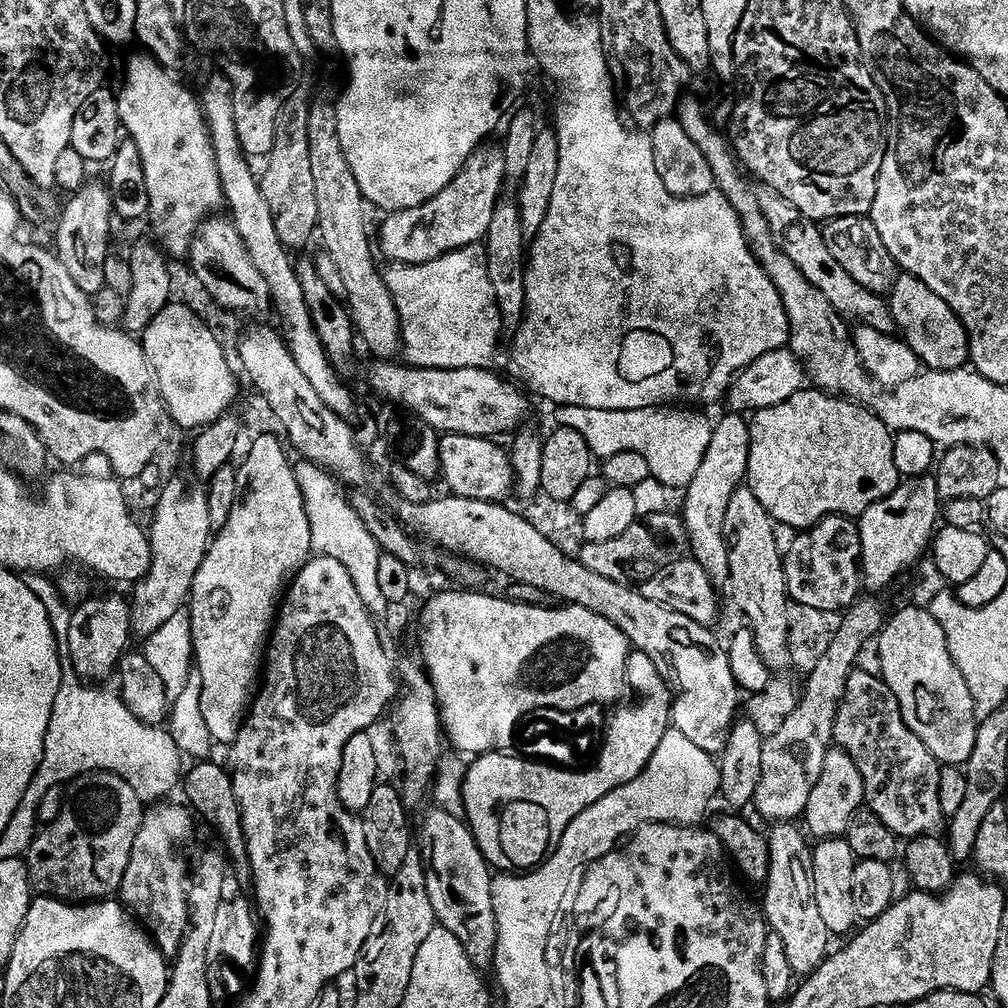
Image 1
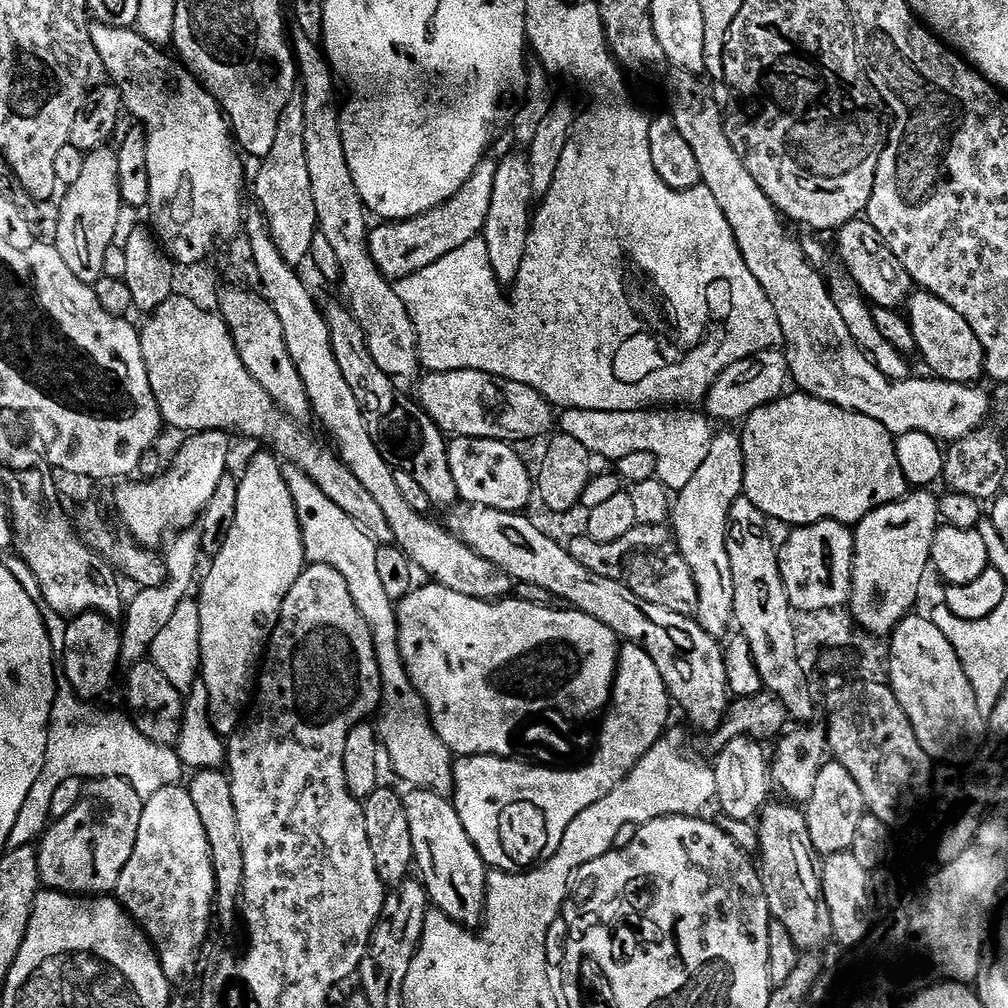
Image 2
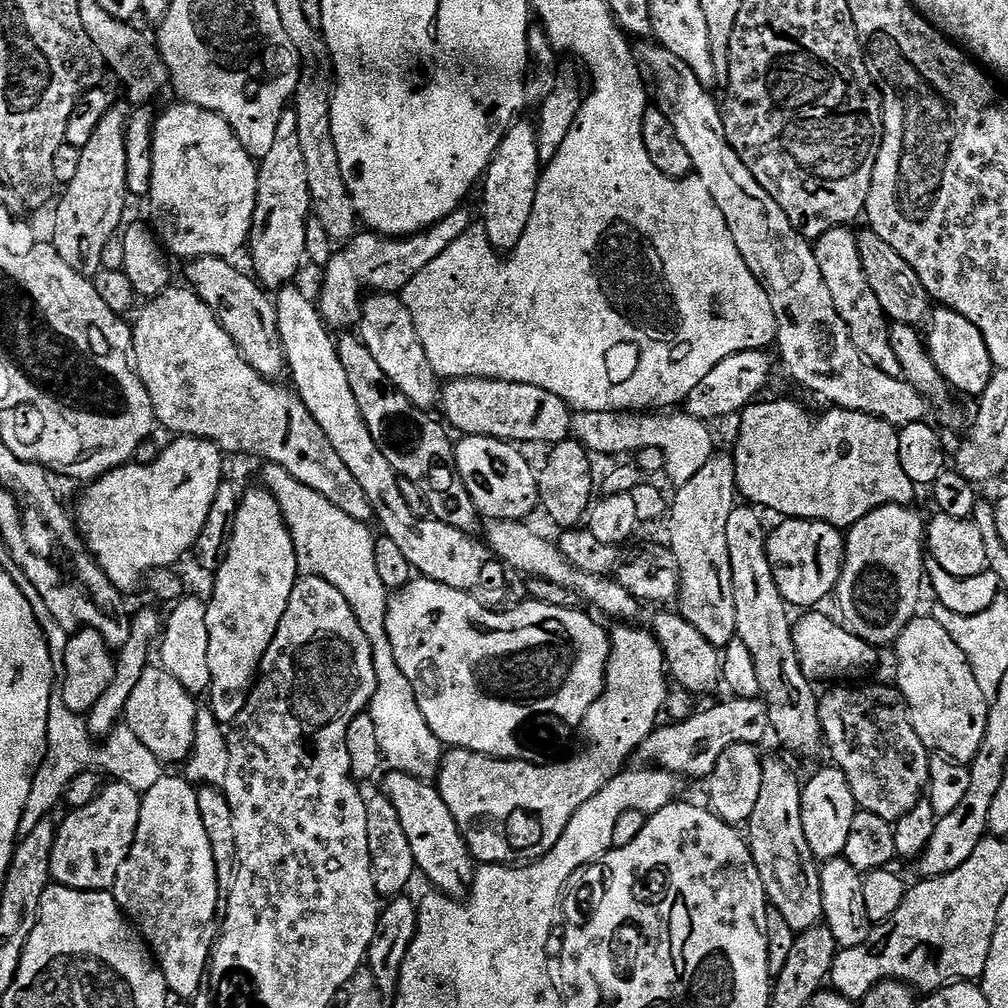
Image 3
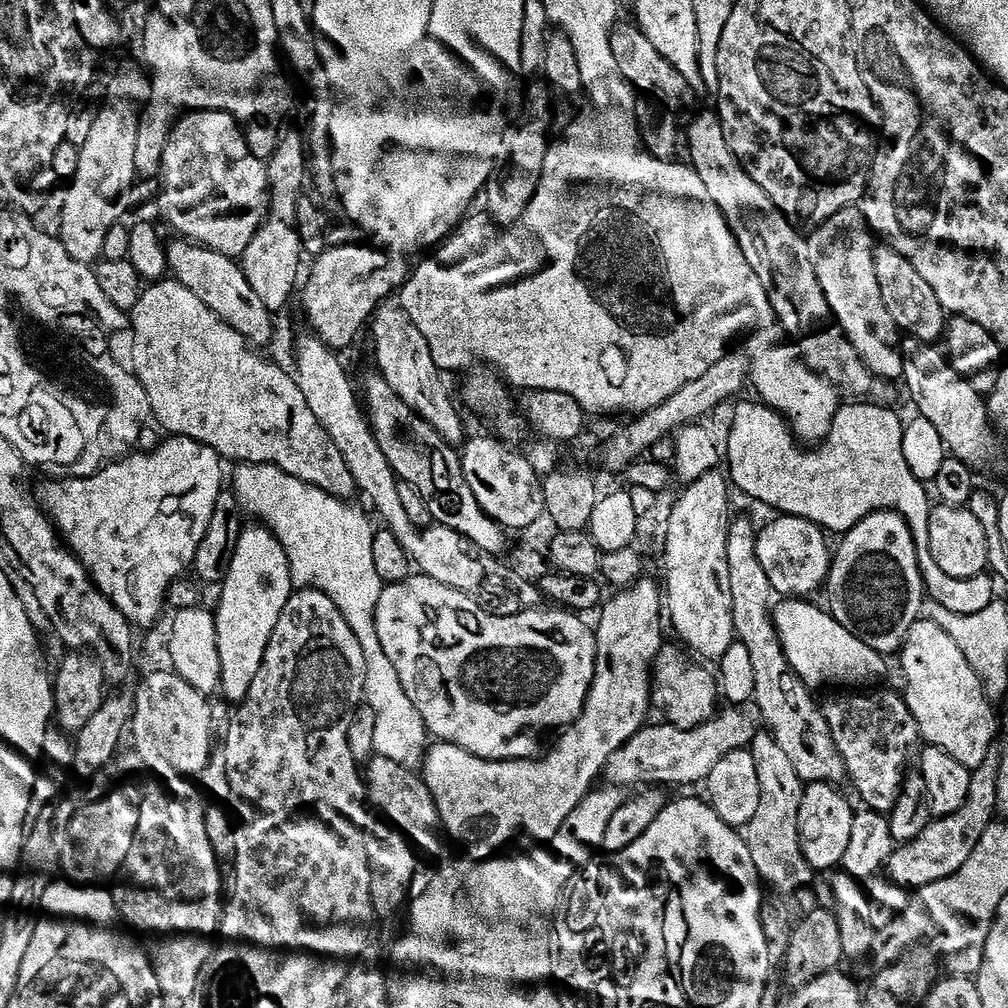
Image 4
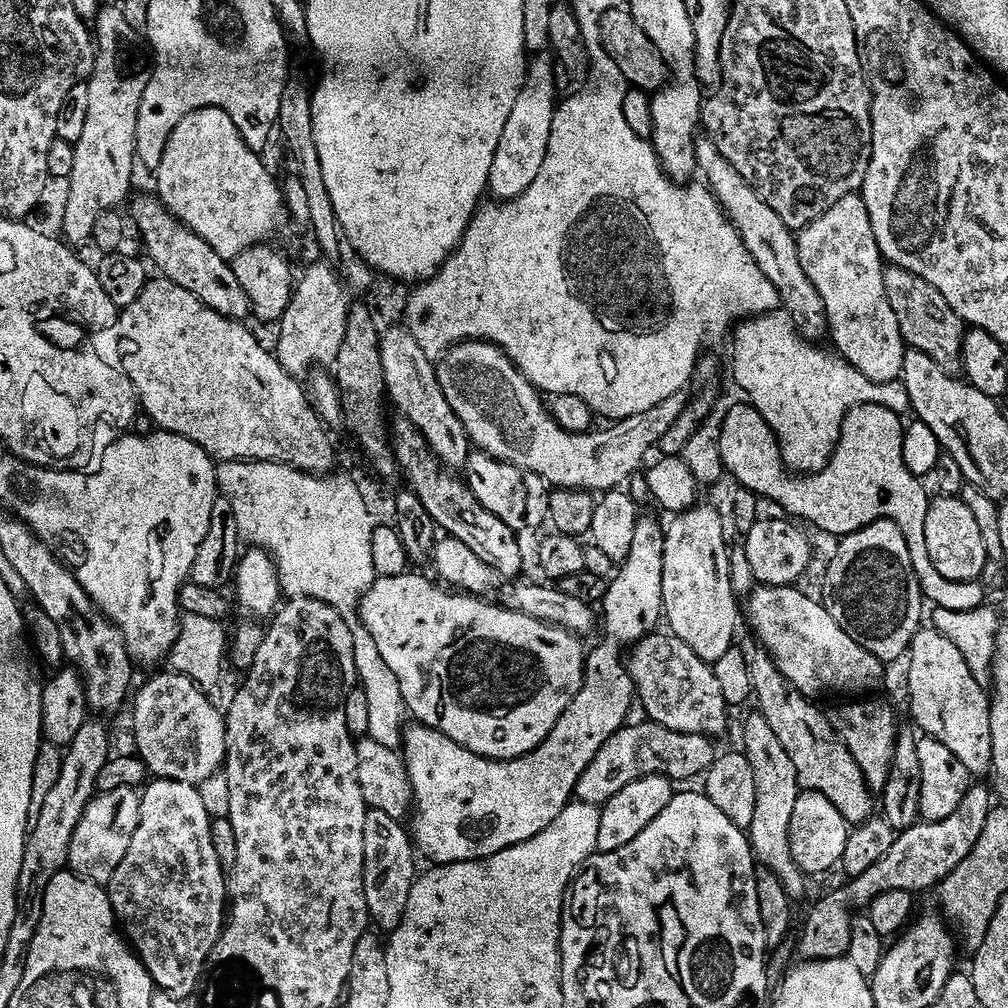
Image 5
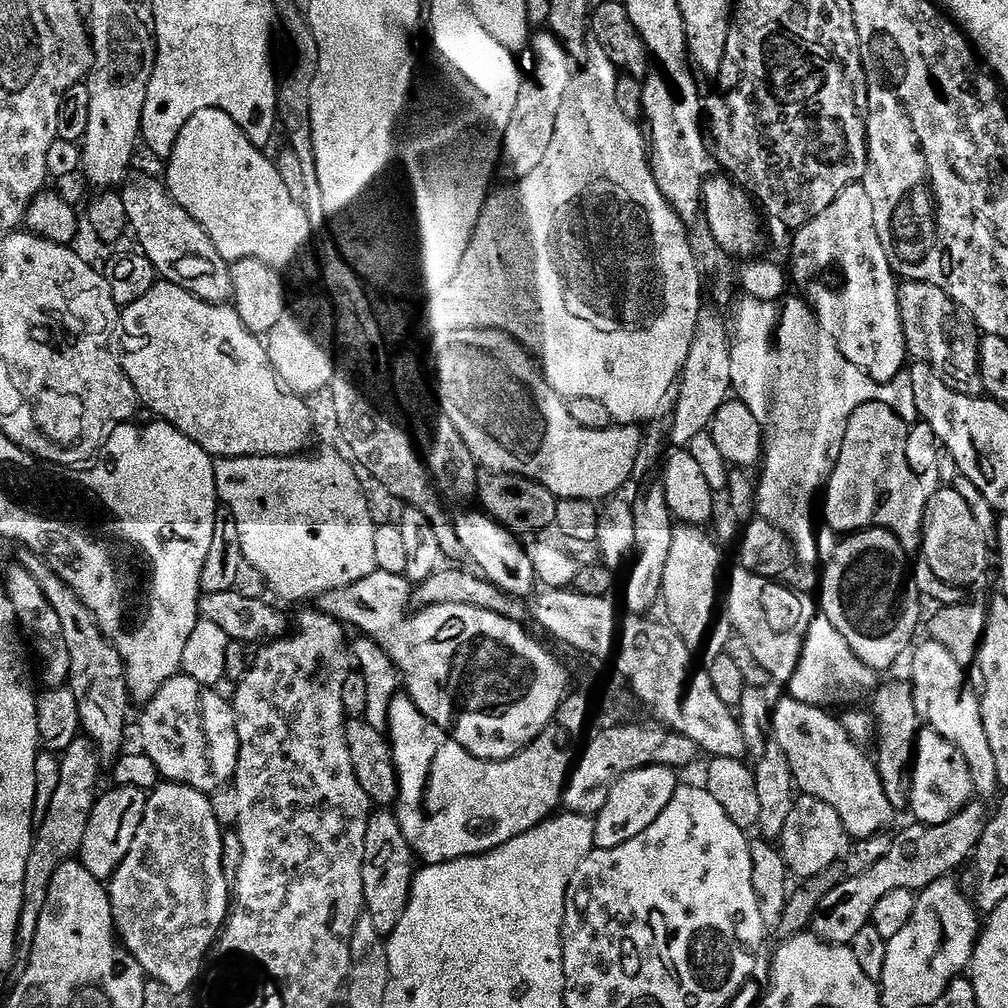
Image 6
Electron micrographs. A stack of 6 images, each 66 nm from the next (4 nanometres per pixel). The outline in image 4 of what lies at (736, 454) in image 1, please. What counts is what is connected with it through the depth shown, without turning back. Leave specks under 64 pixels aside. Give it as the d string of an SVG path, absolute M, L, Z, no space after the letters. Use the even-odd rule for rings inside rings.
M713 470L702 474L702 478L698 478L695 482L687 485L683 490L684 493L679 494L678 499L673 506L673 513L670 517L669 533L666 535L666 542L662 551L664 557L664 580L662 579L662 588L666 593L666 616L676 627L681 638L693 648L700 656L712 662L719 661L722 654L726 654L726 650L730 650L730 646L736 640L736 627L734 626L734 610L732 609L732 595L730 594L730 566L726 562L726 538L728 537L728 526L730 523L730 515L728 516L728 488L730 489L730 480L723 471Z

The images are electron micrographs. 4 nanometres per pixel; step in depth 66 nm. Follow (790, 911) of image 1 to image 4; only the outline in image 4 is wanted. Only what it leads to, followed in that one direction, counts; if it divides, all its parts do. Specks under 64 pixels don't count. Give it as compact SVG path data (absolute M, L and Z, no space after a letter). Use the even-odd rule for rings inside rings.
M758 730L752 736L748 751L754 758L759 790L757 813L744 829L750 858L754 858L754 866L758 870L761 881L767 887L769 884L777 892L773 893L793 913L811 912L818 904L816 892L812 889L814 869L810 866L810 862L806 862L806 854L802 854L798 834L798 810L801 809L801 798L805 790L804 781L770 732Z

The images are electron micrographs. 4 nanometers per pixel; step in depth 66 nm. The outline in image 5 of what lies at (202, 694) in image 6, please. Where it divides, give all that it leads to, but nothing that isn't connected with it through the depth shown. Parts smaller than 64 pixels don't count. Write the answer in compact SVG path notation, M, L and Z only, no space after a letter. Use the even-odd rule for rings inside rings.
M165 670L161 676L148 680L135 693L136 705L132 708L132 732L136 735L138 756L149 773L161 780L177 780L187 784L202 785L225 767L228 758L228 725L223 711L208 701L209 693L190 678Z

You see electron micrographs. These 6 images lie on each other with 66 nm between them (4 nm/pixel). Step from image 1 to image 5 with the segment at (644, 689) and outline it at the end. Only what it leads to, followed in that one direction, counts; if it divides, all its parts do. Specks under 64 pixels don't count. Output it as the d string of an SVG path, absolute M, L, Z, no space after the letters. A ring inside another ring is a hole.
M637 519L634 526L634 543L630 545L630 554L619 565L618 571L611 577L602 603L602 628L604 624L604 644L589 651L584 671L588 673L587 687L576 699L572 712L559 719L559 729L552 739L541 748L536 756L528 760L490 760L487 756L474 754L469 748L463 748L458 742L446 738L433 728L419 722L405 727L402 733L402 755L410 774L414 797L414 815L410 820L410 832L414 844L421 853L425 852L433 865L461 864L471 860L485 860L507 848L518 846L546 830L567 804L573 803L578 778L594 762L594 754L606 746L606 742L619 728L629 723L628 711L637 699L636 684L628 673L626 648L623 644L635 646L653 635L662 624L664 599L662 598L662 558L664 557L663 523L656 520Z

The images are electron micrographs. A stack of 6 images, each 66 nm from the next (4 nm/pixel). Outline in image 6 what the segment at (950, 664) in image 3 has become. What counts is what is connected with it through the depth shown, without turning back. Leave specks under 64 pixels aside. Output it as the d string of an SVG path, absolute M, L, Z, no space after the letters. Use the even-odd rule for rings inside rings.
M925 640L925 644L917 643L911 653L910 683L914 706L921 721L927 727L933 728L939 736L946 738L946 742L953 744L962 754L962 758L966 758L966 766L970 766L973 793L981 801L995 801L1001 795L1002 789L998 782L998 769L994 767L990 741L986 738L986 726L982 726L982 710L977 689L968 688L968 680L964 677L965 665L960 664L937 640Z

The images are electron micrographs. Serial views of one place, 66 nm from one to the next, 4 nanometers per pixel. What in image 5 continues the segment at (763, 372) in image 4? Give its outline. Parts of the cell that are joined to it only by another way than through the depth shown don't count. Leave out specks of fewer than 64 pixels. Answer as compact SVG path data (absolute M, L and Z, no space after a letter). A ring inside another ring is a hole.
M777 310L774 312L767 312L764 316L754 316L750 320L743 321L734 328L734 337L736 341L732 344L732 372L736 375L736 384L745 392L747 403L751 404L753 408L758 410L758 414L762 414L762 418L766 418L766 422L770 426L770 430L776 435L777 440L780 441L780 457L783 458L785 464L789 469L796 474L811 474L820 472L830 462L830 458L834 454L836 444L840 440L842 434L842 426L846 414L850 414L852 408L858 407L860 404L886 404L889 408L896 410L908 404L908 392L904 389L903 383L897 382L895 384L875 384L870 382L863 376L854 366L850 366L839 355L827 352L826 349L820 348L819 343L805 340L800 335L800 330L796 326L796 321L787 311Z

